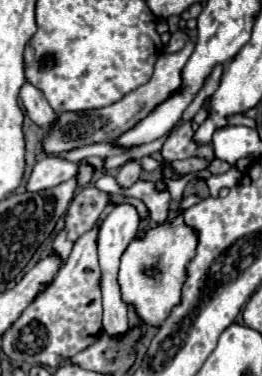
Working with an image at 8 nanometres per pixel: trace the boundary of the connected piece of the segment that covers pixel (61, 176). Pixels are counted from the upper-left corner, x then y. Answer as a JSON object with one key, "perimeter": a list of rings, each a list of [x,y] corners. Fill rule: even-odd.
{"perimeter":[[[51,154],[51,156],[41,158],[35,164],[33,174],[27,182],[27,190],[29,192],[47,190],[47,188],[53,188],[53,186],[69,180],[75,174],[77,174],[77,162],[69,162],[63,156]]]}

